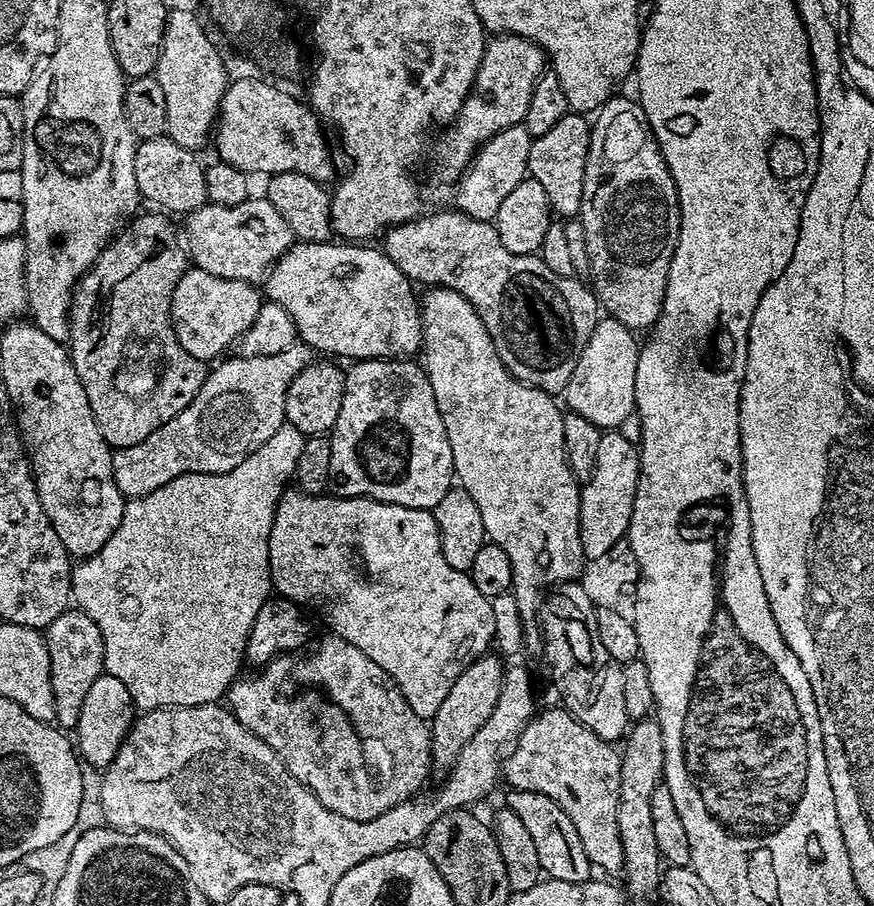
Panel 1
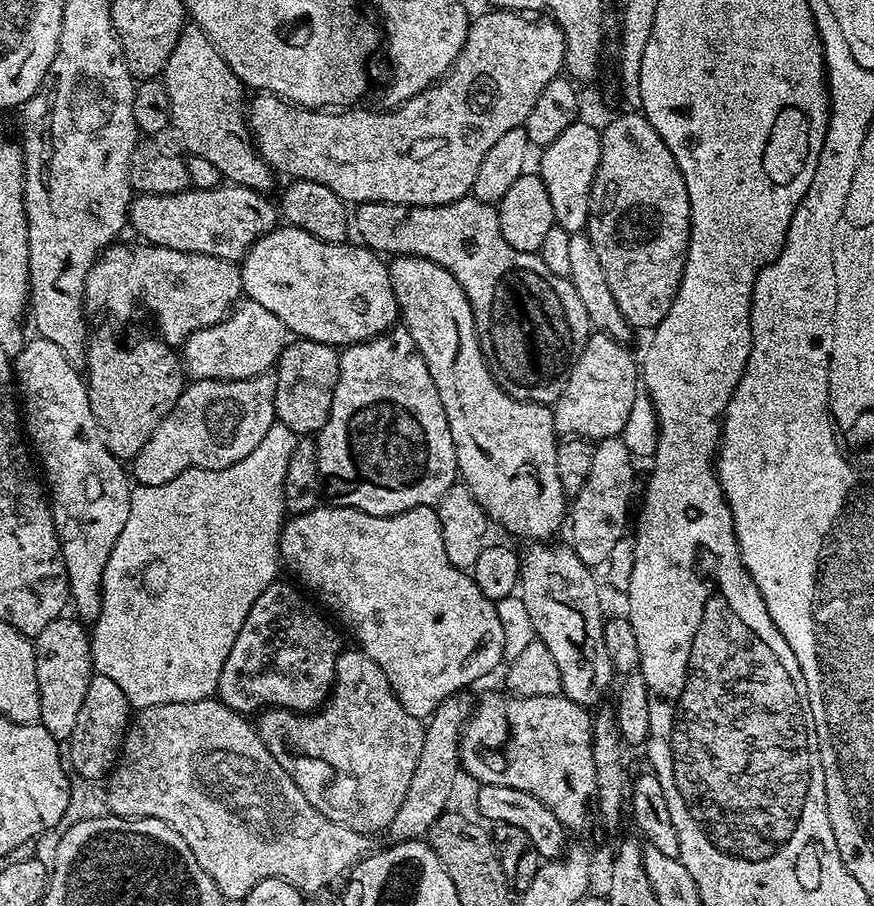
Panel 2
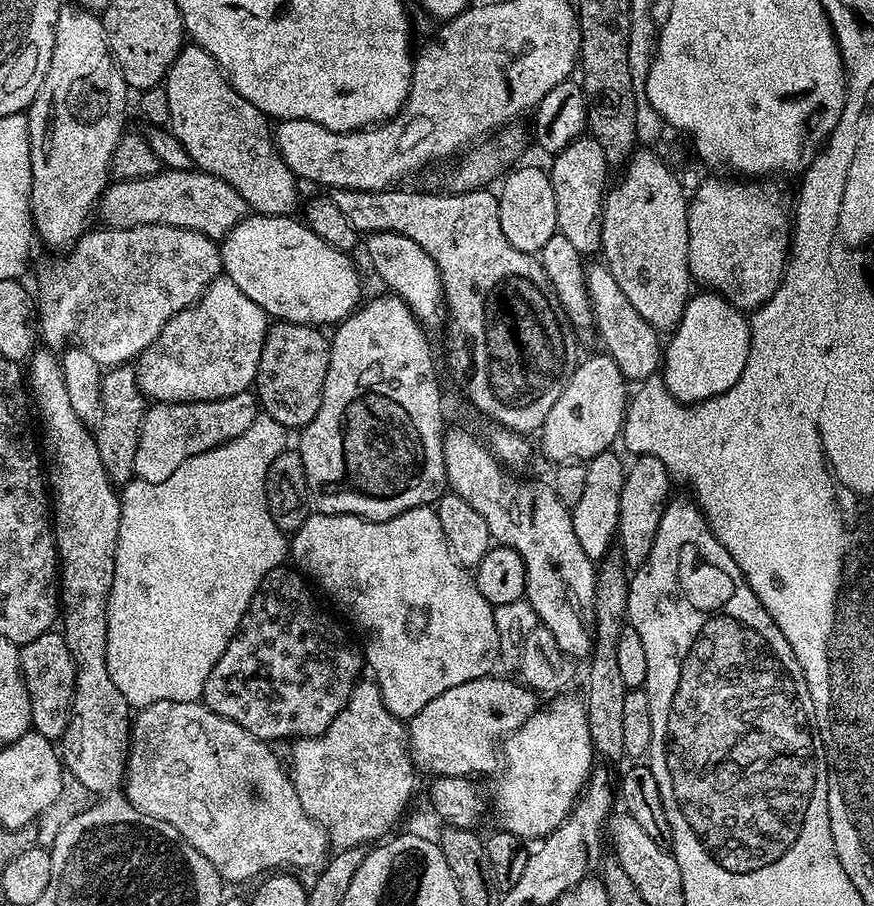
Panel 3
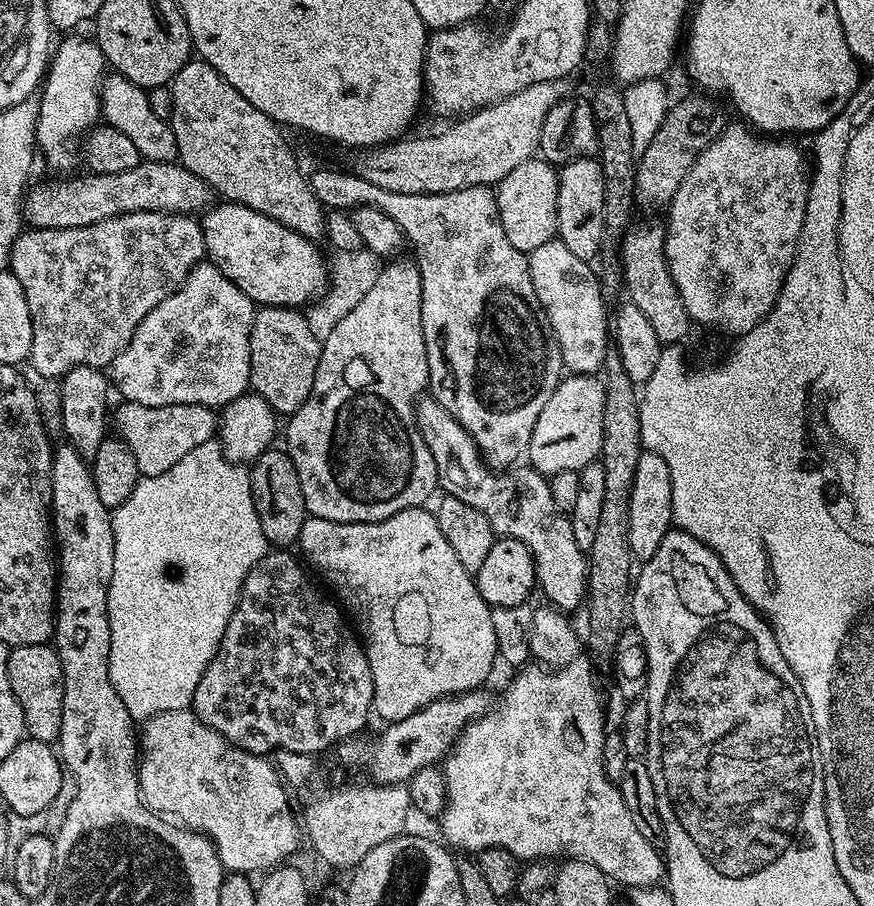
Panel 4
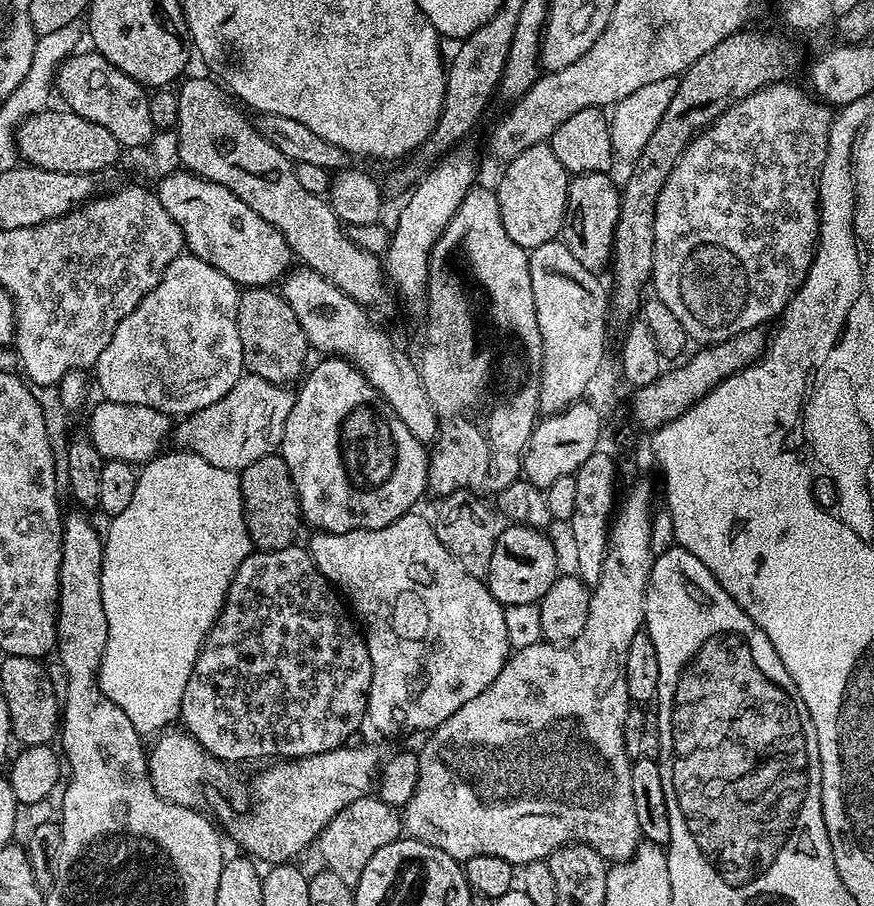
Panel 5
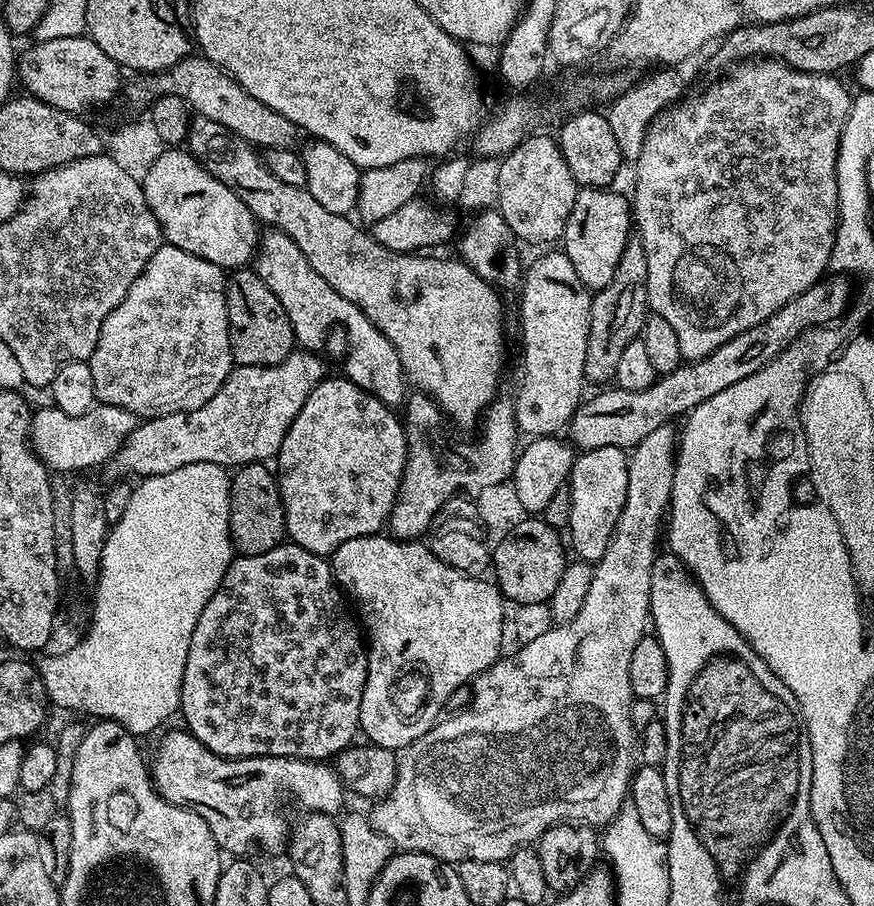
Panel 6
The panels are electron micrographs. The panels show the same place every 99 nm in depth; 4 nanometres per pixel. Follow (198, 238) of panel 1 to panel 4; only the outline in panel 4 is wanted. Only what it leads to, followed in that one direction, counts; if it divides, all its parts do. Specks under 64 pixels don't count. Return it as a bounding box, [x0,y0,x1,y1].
[22,160,213,228]

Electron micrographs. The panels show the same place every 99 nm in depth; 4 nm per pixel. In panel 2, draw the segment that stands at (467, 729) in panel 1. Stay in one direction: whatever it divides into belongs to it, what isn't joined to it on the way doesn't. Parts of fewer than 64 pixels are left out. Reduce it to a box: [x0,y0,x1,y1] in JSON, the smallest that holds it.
[386,692,474,843]

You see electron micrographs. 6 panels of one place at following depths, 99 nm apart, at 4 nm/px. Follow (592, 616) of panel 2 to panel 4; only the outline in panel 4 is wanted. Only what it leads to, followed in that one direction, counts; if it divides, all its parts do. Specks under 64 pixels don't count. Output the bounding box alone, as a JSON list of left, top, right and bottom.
[414,398,588,614]

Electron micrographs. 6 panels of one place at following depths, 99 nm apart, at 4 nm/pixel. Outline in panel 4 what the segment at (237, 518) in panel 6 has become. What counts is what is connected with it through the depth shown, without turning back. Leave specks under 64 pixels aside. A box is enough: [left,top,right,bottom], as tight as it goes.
[251,446,306,546]

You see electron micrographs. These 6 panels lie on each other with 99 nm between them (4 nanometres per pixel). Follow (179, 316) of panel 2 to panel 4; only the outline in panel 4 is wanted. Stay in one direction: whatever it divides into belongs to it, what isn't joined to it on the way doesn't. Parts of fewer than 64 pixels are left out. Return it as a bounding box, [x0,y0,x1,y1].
[8,212,205,378]

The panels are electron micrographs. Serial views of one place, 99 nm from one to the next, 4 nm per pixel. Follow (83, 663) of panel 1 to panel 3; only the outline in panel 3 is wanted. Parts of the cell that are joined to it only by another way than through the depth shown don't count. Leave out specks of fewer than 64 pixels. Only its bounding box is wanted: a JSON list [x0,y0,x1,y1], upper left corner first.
[20,630,76,741]

